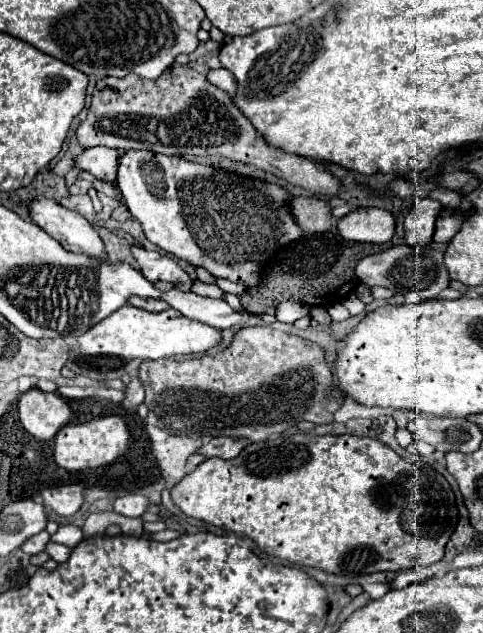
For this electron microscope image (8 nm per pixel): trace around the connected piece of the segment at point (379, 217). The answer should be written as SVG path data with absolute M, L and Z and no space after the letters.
M357 207L339 219L337 231L347 241L387 243L395 233L395 219L379 207Z

